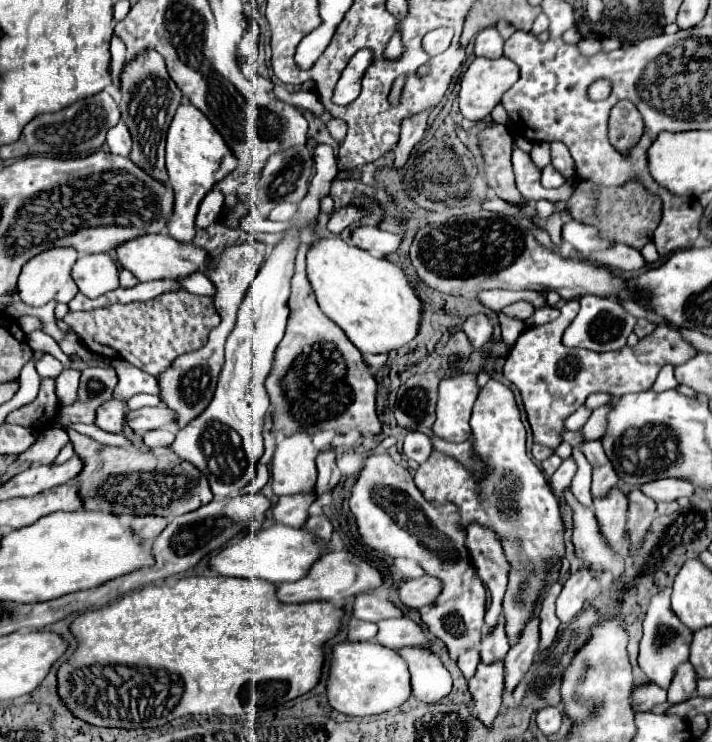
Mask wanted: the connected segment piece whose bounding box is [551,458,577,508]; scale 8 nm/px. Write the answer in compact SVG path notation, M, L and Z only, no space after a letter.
M567 458L567 460L563 460L563 468L559 468L559 470L551 476L551 490L553 490L555 498L559 500L559 504L565 506L565 508L567 508L567 504L565 504L565 498L563 498L563 490L569 488L575 470L577 470L577 466L575 466L573 458Z

